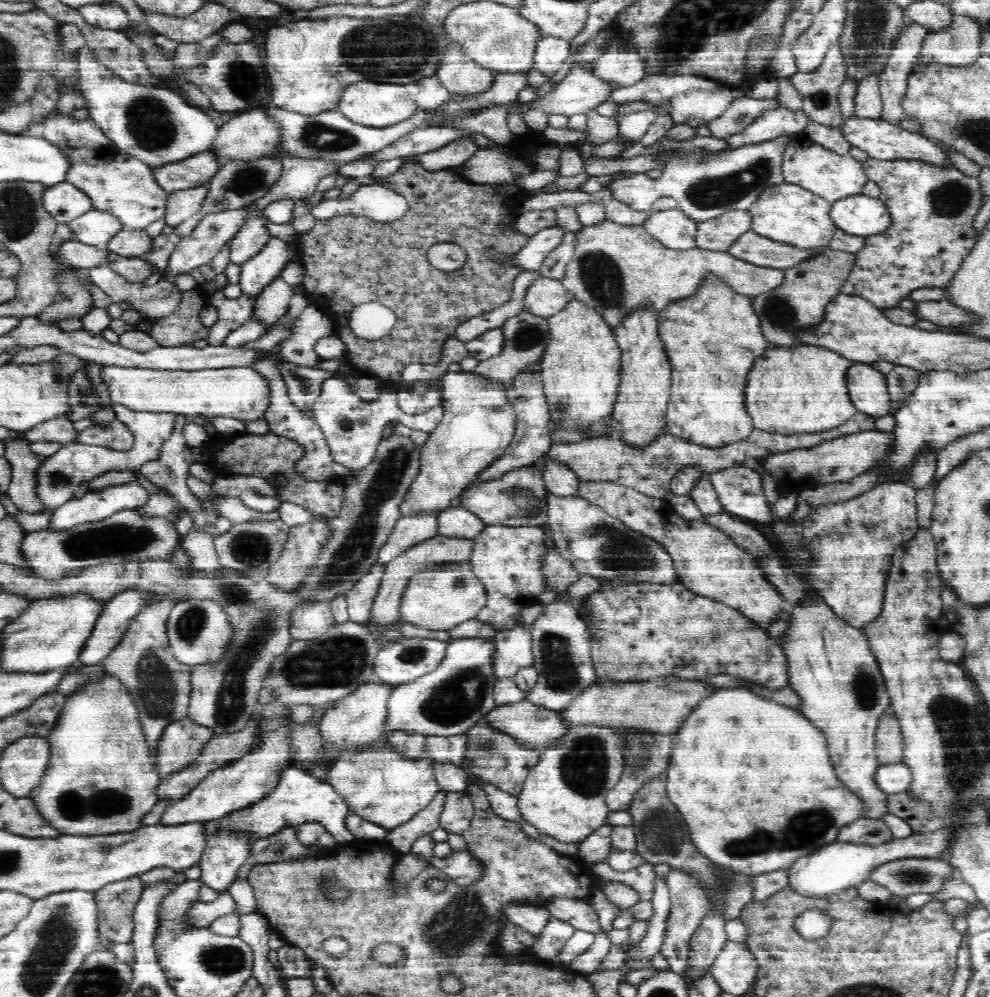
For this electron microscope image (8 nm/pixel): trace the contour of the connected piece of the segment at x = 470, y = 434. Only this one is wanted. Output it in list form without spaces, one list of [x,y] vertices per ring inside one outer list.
[[[461,370],[446,372],[438,382],[444,417],[438,424],[438,428],[429,433],[428,440],[421,446],[420,470],[410,486],[409,499],[403,501],[398,507],[403,516],[442,512],[450,507],[451,500],[455,499],[455,496],[462,494],[486,467],[504,454],[517,427],[517,417],[508,400],[507,389],[498,381]]]

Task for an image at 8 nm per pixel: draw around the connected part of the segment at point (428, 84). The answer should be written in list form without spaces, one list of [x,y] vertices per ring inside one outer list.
[[[436,76],[422,79],[420,82],[410,83],[406,85],[406,88],[420,110],[438,108],[438,106],[452,98],[452,93],[443,87]]]

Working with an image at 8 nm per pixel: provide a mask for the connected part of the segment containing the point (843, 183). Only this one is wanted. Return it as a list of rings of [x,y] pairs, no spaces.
[[[803,131],[792,135],[792,140],[786,144],[786,150],[782,154],[782,170],[786,182],[798,184],[832,203],[842,197],[861,193],[869,180],[861,163],[850,155],[836,154],[829,148],[810,142]]]

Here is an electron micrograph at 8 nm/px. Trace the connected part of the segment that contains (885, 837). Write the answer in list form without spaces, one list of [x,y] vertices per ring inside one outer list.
[[[864,817],[842,827],[837,838],[840,842],[867,844],[868,846],[886,844],[894,839],[892,830],[883,820],[868,820]]]

